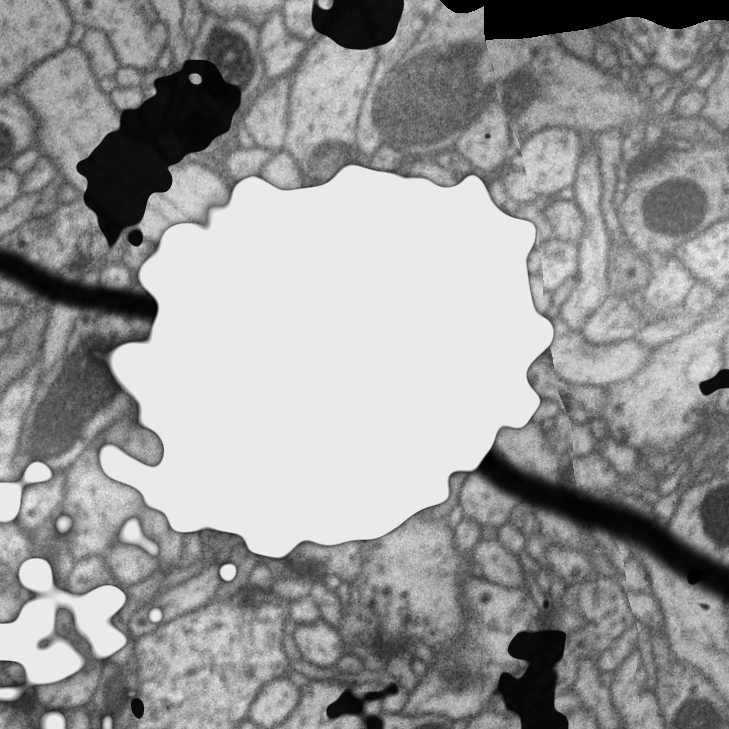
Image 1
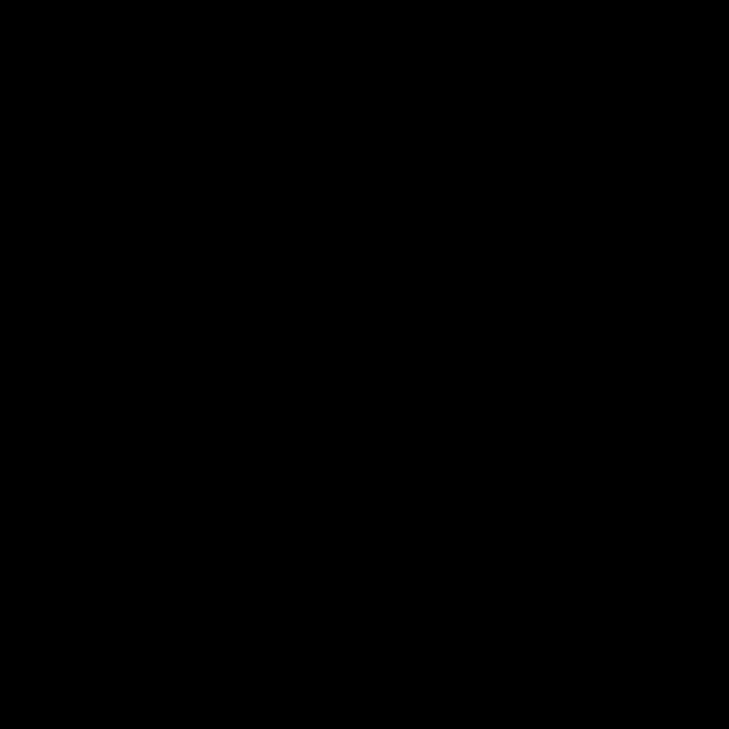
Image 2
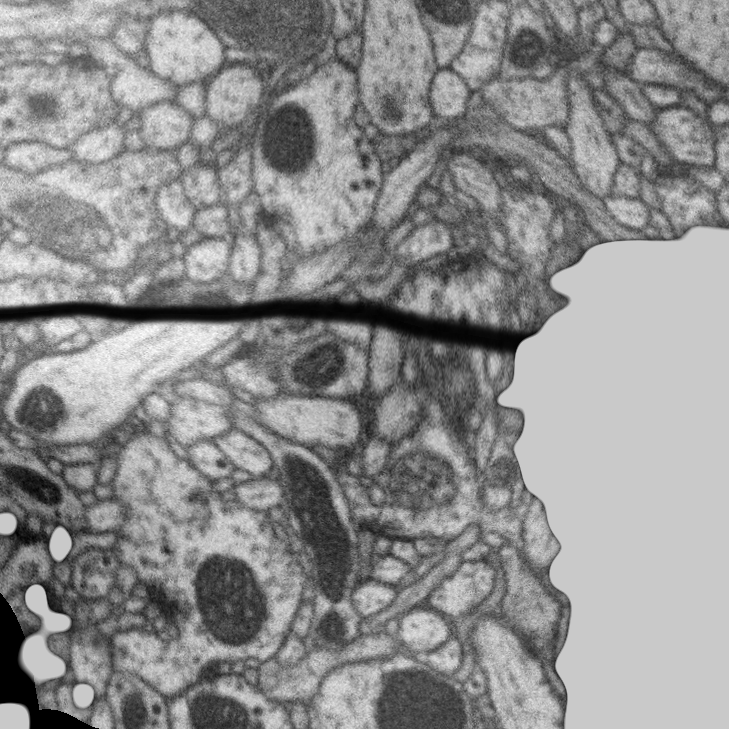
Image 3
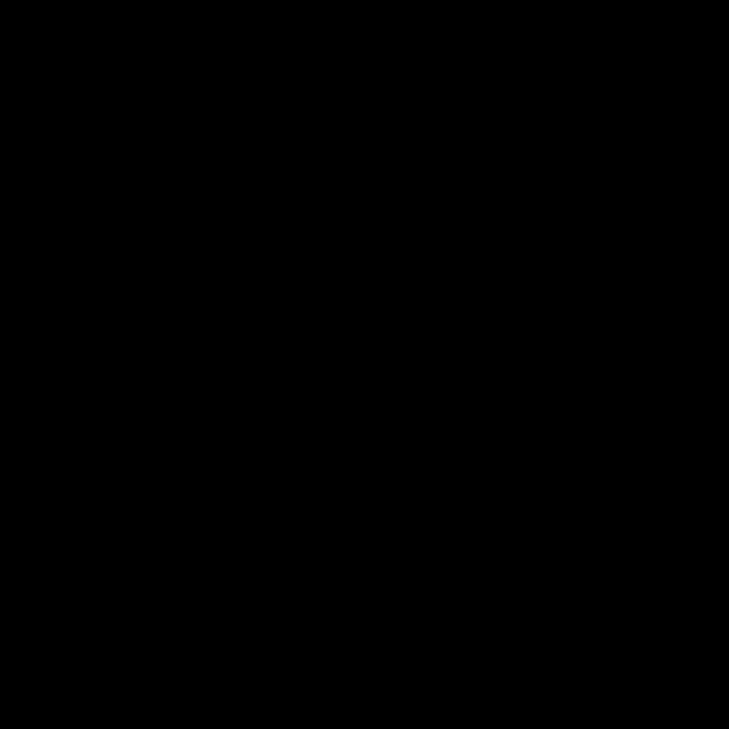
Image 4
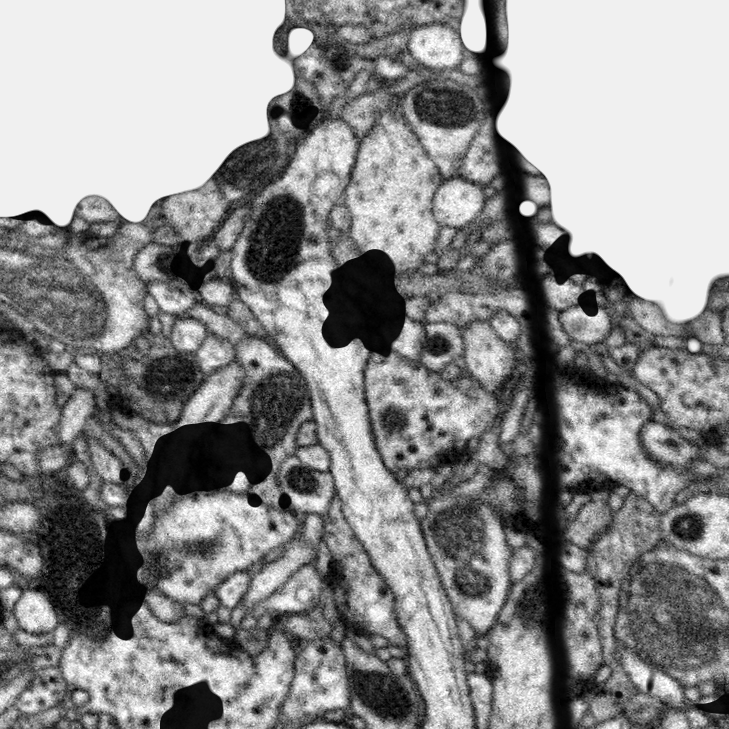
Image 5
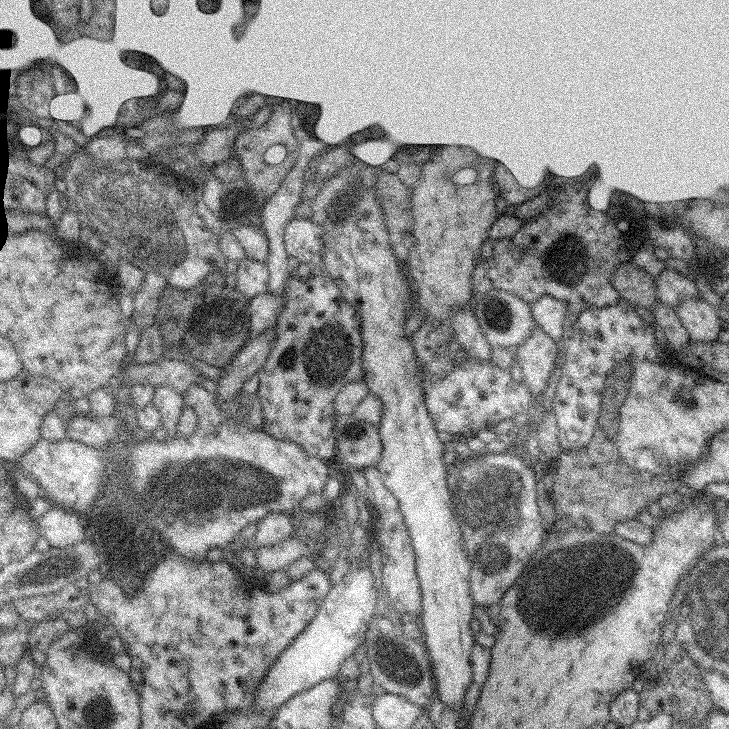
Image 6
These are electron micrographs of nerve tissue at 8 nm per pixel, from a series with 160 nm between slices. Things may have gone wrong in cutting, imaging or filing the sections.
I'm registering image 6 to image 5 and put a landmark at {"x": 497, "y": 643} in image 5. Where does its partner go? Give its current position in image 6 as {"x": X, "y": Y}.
{"x": 505, "y": 616}

